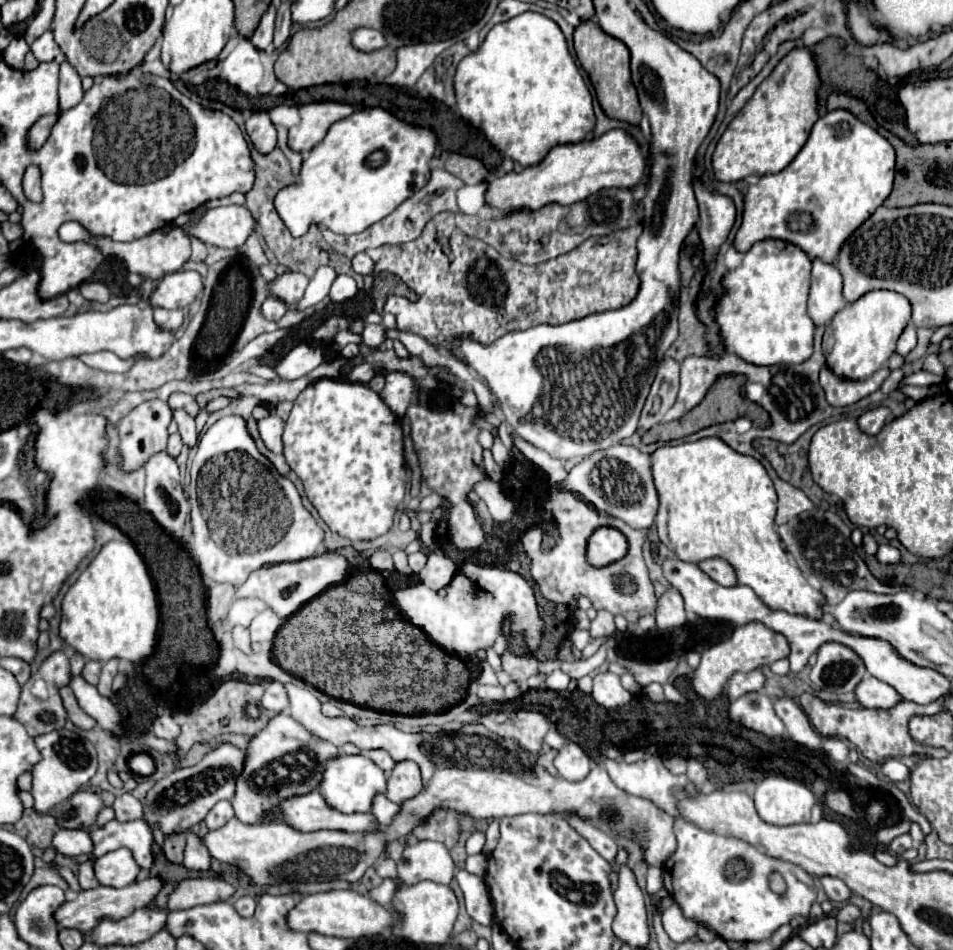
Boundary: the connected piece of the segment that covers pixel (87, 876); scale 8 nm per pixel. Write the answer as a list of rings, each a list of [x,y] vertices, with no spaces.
[[[87,860],[85,864],[81,864],[77,878],[79,878],[79,884],[81,884],[83,890],[89,890],[89,888],[97,888],[99,886],[97,878],[93,876],[93,860]]]

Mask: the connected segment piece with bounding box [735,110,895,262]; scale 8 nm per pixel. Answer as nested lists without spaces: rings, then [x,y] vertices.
[[[847,110],[821,116],[795,160],[777,174],[761,176],[745,194],[743,224],[735,248],[747,252],[755,242],[777,238],[797,244],[809,258],[835,262],[845,236],[865,222],[889,196],[895,174],[893,146]]]

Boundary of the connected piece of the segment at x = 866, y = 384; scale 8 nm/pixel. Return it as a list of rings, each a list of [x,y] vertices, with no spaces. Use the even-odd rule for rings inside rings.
[[[825,364],[821,368],[821,386],[825,388],[825,396],[827,396],[829,404],[833,404],[833,406],[849,406],[849,404],[869,396],[871,392],[875,392],[885,382],[885,378],[889,374],[891,374],[891,370],[887,366],[883,366],[881,370],[877,370],[867,380],[849,380],[849,378],[837,376]]]

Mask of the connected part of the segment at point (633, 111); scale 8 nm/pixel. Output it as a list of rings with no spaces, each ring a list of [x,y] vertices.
[[[581,20],[581,24],[575,28],[573,34],[575,40],[575,54],[583,66],[583,70],[589,74],[591,84],[597,92],[599,104],[605,110],[605,114],[609,118],[617,118],[629,124],[639,124],[641,120],[641,106],[639,106],[639,98],[637,98],[637,90],[631,82],[631,70],[629,70],[629,48],[605,34],[599,24],[595,20]]]

